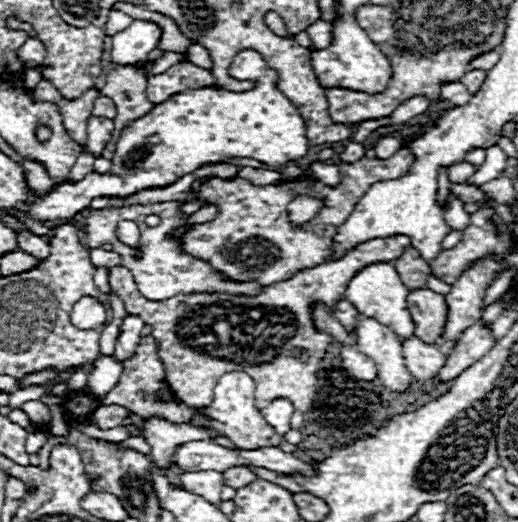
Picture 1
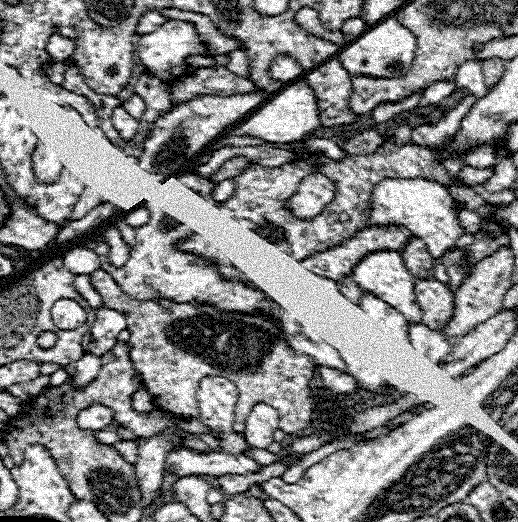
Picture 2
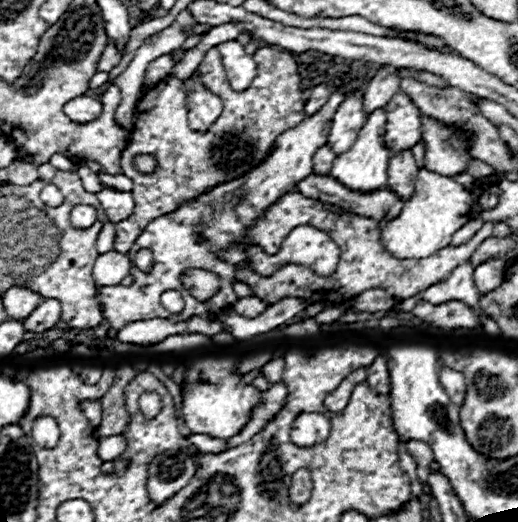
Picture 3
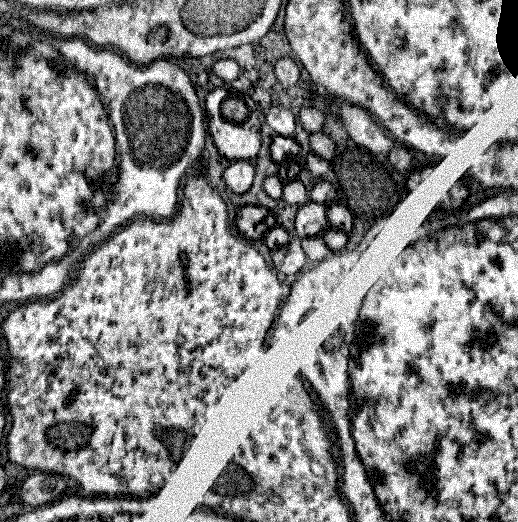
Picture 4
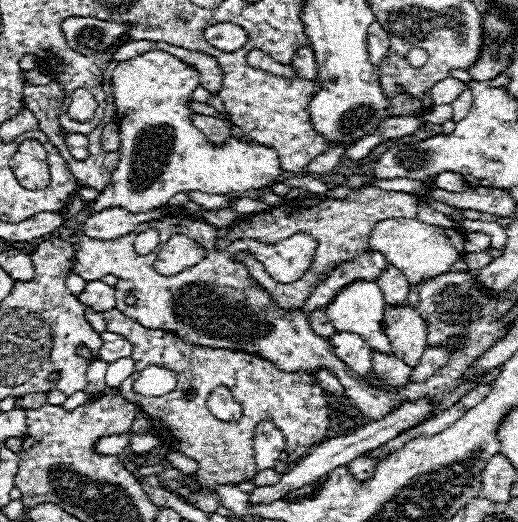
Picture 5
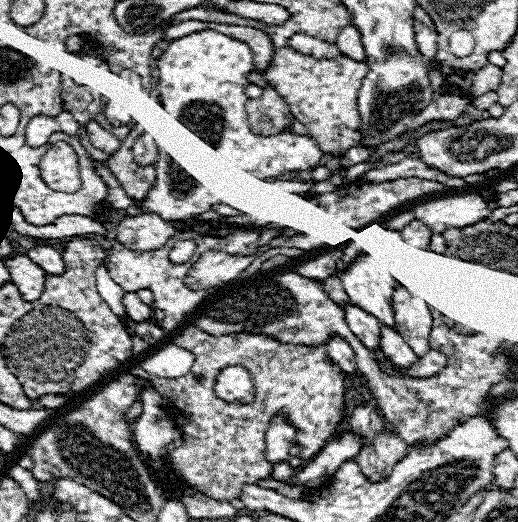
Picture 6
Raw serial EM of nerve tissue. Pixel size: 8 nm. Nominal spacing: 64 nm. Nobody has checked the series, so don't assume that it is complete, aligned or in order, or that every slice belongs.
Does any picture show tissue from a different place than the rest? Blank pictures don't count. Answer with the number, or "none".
4

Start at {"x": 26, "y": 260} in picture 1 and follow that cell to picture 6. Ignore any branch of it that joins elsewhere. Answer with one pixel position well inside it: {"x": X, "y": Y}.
{"x": 27, "y": 275}

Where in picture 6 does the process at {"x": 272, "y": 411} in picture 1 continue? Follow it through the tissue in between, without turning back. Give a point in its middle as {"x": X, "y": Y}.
{"x": 280, "y": 437}

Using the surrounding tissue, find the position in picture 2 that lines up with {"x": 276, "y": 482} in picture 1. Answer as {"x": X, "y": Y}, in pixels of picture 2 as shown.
{"x": 258, "y": 493}

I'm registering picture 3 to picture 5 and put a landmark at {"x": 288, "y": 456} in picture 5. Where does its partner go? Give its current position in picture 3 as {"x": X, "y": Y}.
{"x": 253, "y": 49}

